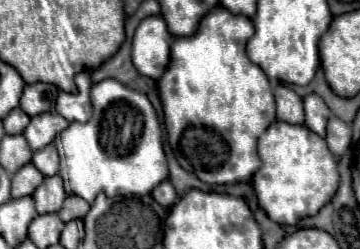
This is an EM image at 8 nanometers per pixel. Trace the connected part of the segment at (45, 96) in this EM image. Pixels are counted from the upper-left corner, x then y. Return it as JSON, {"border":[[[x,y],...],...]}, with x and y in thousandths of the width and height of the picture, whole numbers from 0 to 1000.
{"border":[[[125,329],[75,337],[58,378],[53,434],[69,442],[69,458],[81,466],[114,458],[125,442],[142,442],[142,418],[153,410],[158,378],[164,378],[164,353],[153,337],[125,337]]]}

